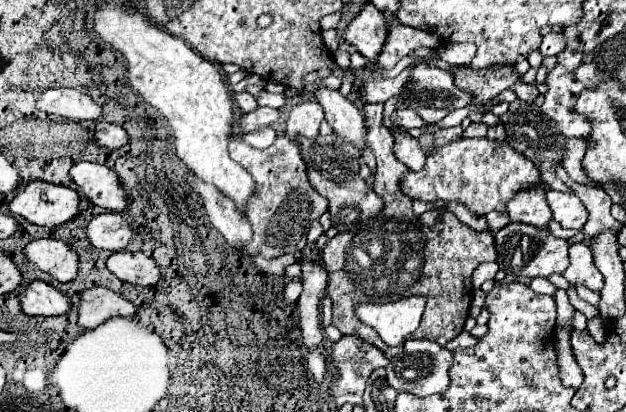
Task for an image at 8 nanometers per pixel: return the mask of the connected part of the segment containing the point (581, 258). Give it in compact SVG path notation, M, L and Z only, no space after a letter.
M575 242L569 246L569 266L563 272L563 276L571 284L583 284L591 290L601 290L603 288L603 276L595 268L593 262L593 250L585 242Z

